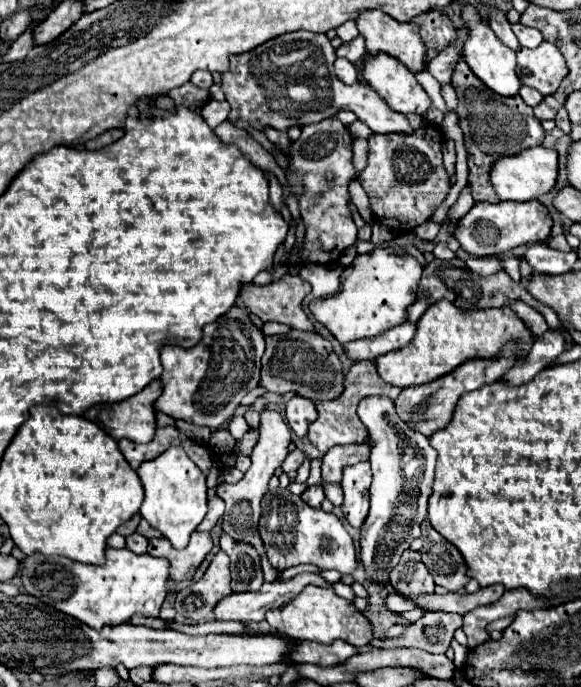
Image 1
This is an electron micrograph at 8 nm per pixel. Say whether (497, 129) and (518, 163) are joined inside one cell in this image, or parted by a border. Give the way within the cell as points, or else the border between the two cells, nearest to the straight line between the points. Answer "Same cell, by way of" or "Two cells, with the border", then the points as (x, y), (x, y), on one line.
Two cells, with the border (500, 201), (499, 195), (492, 187), (489, 178), (490, 167), (493, 165), (493, 162), (496, 162), (497, 158), (518, 154), (527, 148), (542, 146)

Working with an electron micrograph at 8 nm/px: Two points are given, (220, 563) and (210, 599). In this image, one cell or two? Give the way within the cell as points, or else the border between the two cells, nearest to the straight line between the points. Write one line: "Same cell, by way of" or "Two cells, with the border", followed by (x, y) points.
Same cell, by way of (210, 589)

